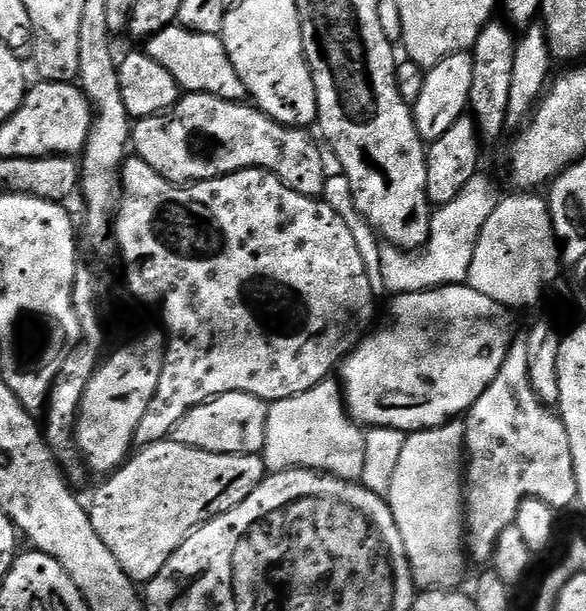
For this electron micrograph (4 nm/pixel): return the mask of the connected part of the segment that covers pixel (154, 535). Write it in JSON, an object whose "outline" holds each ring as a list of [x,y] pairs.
{"outline":[[[173,440],[150,442],[137,452],[131,453],[130,457],[103,481],[106,483],[91,496],[90,502],[88,498],[92,528],[96,528],[96,536],[100,536],[100,540],[104,540],[104,545],[110,549],[112,556],[116,556],[120,568],[124,568],[124,572],[128,572],[128,576],[135,584],[149,584],[158,575],[160,568],[164,568],[164,564],[168,564],[172,552],[176,552],[176,548],[180,548],[180,544],[184,544],[184,540],[196,527],[203,526],[208,520],[236,508],[236,504],[243,502],[262,483],[262,479],[266,477],[267,473],[266,461],[262,459],[261,454],[213,454],[204,452],[200,448],[188,448]]]}

